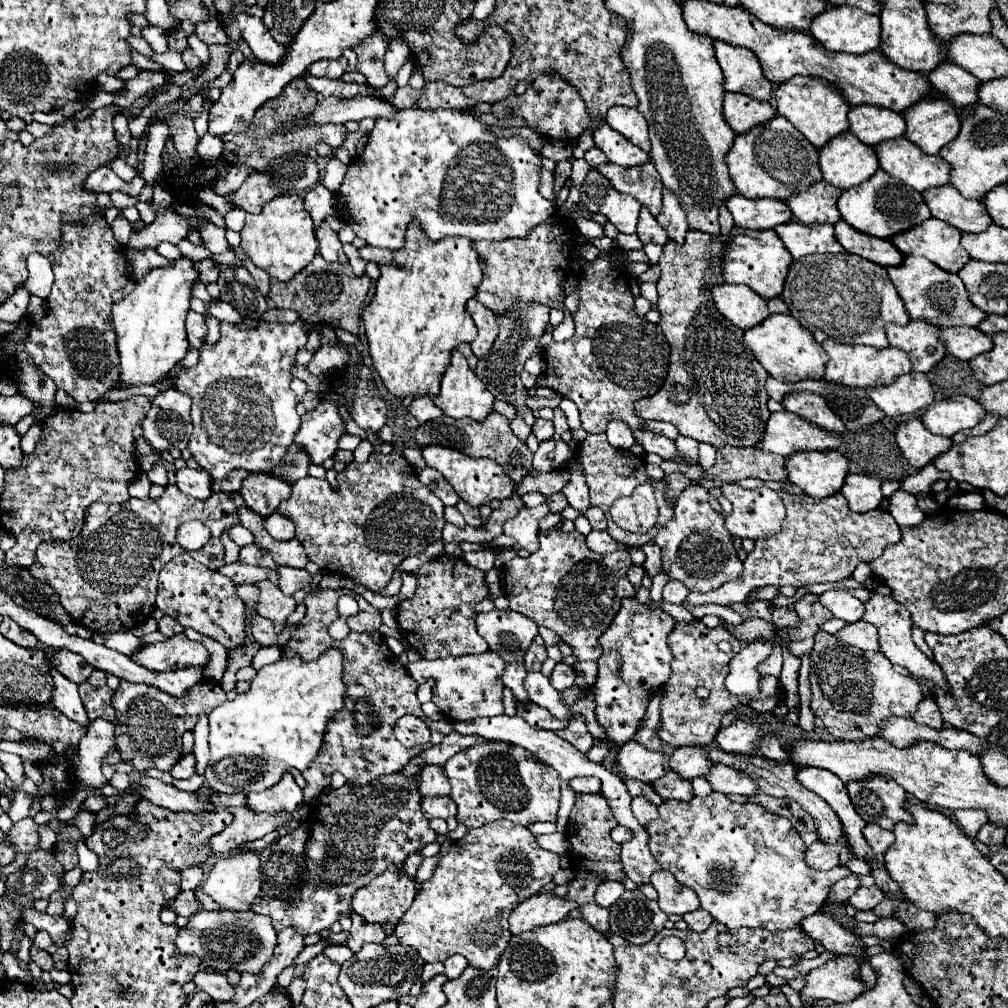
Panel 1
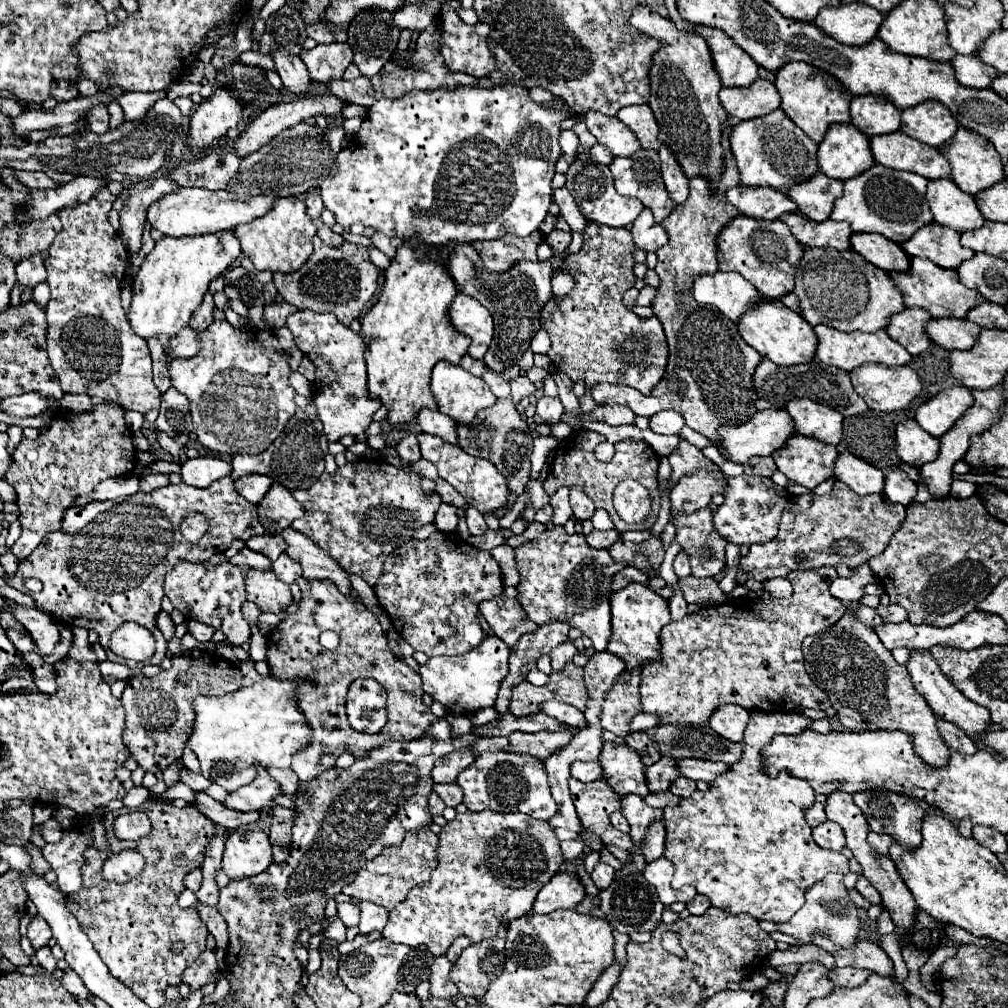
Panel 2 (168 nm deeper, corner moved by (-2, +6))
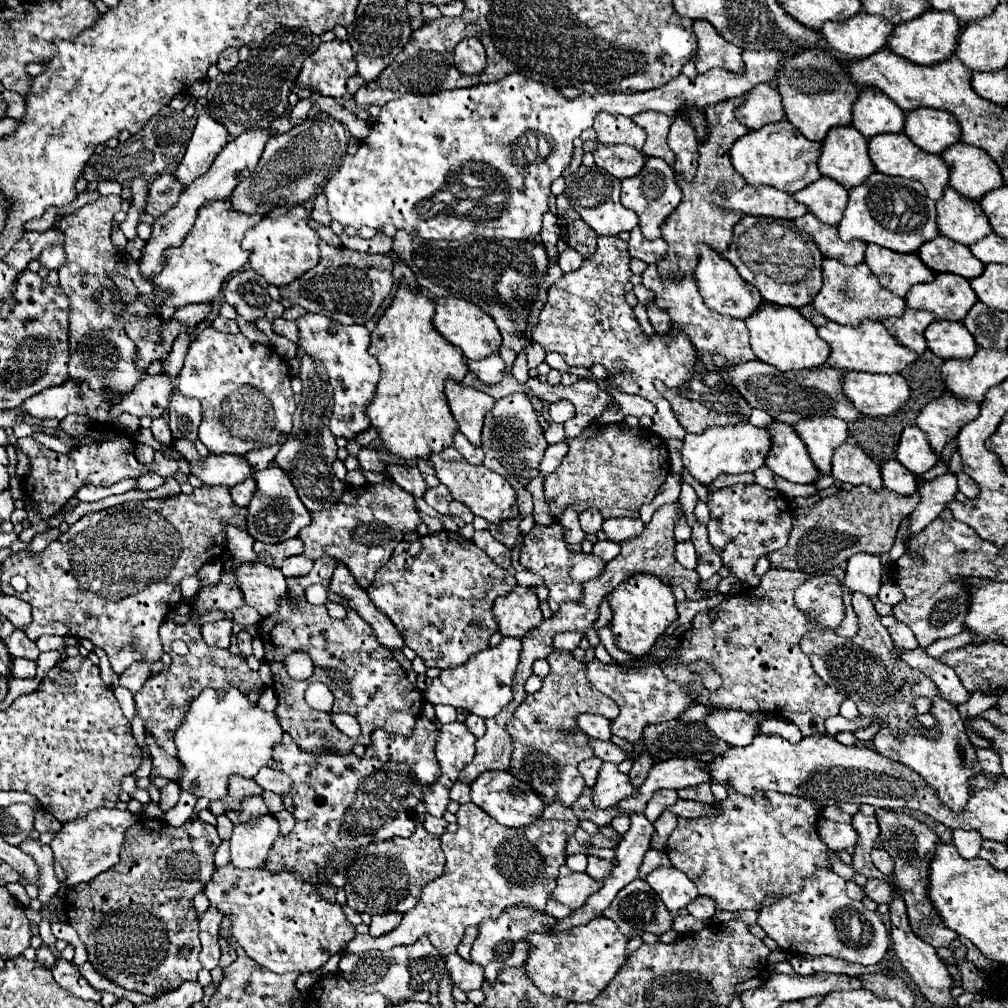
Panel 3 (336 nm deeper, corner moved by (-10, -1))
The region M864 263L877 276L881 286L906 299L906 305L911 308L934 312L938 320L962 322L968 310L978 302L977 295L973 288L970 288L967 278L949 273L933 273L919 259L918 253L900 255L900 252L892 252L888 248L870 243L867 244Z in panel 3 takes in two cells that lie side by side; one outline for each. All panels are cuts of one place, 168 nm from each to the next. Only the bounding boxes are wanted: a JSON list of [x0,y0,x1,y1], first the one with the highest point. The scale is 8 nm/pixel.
[[864,244,936,299],[906,273,976,322]]

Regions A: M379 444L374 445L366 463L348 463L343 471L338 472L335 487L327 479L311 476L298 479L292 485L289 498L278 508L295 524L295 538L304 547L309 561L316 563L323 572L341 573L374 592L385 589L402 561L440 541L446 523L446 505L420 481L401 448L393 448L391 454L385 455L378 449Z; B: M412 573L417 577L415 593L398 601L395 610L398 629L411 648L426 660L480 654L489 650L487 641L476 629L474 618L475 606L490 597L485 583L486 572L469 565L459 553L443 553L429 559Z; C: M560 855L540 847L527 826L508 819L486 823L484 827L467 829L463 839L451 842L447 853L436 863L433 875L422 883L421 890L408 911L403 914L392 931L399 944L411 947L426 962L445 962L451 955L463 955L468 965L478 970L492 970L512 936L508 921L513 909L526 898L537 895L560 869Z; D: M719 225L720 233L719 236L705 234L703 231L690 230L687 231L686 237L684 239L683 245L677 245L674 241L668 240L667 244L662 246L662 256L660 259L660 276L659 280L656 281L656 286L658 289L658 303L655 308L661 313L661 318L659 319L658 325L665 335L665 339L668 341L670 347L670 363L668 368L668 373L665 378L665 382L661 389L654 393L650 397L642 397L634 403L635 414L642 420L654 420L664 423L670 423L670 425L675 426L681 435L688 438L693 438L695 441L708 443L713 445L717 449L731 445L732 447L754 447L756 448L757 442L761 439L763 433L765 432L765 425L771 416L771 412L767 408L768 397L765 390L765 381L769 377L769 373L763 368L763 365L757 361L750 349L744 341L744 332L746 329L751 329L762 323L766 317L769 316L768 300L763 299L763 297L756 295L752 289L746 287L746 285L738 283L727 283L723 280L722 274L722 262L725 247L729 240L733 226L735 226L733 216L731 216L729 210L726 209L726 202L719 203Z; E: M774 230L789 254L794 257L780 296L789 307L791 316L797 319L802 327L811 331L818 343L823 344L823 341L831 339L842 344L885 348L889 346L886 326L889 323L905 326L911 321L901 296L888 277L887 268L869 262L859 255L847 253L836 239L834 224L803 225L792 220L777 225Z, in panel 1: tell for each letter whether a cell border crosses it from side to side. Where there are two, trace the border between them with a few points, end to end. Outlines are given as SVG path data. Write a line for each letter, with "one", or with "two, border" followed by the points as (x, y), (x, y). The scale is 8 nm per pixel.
A: one
B: one
C: one
D: two, border (724, 282), (709, 285), (704, 290), (710, 296), (714, 306), (729, 321), (744, 331)
E: two, border (843, 250), (835, 253), (814, 252), (804, 254), (794, 260)

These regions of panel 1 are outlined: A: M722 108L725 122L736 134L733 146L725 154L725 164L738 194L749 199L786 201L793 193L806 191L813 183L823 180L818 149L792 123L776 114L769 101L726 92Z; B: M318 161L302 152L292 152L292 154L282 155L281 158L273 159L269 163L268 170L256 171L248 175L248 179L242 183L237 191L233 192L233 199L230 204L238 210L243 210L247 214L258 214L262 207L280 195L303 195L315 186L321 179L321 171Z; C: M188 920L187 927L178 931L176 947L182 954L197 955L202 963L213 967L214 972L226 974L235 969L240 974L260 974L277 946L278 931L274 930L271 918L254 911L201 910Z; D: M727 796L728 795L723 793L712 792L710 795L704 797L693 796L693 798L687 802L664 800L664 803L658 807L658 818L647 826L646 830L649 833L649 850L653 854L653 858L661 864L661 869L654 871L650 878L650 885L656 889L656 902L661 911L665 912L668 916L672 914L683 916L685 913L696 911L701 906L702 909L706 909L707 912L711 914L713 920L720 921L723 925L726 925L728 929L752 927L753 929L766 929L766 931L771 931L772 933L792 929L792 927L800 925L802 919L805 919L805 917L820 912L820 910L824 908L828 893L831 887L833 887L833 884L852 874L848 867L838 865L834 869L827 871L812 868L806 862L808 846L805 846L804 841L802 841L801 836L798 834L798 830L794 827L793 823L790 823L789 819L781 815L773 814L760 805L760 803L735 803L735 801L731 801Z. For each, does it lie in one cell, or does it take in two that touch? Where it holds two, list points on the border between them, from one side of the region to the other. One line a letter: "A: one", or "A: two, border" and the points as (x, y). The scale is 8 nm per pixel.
A: two, border (775, 113), (766, 121), (736, 134)
B: one
C: one
D: two, border (661, 868), (668, 870), (679, 883), (688, 886), (696, 894), (700, 905)

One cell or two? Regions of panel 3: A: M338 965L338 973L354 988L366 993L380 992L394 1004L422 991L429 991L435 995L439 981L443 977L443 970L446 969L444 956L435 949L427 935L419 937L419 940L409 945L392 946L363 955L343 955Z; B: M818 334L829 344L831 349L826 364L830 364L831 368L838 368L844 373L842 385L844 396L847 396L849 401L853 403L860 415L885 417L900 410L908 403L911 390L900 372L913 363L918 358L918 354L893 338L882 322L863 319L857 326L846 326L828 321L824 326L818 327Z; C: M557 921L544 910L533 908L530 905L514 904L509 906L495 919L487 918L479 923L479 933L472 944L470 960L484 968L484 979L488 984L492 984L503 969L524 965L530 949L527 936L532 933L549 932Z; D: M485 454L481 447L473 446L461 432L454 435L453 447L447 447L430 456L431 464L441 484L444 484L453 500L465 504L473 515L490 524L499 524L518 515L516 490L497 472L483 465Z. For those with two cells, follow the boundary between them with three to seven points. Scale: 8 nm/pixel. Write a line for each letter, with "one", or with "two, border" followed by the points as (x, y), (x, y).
A: one
B: two, border (843, 372), (857, 370), (875, 373), (899, 373)
C: one
D: two, border (453, 447), (469, 463), (482, 465)

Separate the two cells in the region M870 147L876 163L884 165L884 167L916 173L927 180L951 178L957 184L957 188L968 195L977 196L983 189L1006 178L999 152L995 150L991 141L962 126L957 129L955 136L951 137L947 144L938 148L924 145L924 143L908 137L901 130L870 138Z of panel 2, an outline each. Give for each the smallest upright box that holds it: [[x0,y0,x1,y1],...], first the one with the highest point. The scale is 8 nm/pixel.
[[938,126,1006,196],[870,130,951,180]]

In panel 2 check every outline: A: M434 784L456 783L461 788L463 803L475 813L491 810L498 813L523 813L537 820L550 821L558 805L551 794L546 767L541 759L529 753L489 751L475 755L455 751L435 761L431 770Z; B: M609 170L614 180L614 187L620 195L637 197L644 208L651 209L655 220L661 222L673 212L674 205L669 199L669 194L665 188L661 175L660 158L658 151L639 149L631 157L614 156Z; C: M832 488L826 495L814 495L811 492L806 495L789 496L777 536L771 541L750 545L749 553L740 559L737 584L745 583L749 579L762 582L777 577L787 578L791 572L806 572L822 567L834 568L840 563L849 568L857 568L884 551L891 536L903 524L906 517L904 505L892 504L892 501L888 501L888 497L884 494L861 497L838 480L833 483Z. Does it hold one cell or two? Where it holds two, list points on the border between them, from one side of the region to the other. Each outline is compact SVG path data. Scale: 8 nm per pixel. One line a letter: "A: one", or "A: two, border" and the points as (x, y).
A: two, border (476, 756), (455, 778), (456, 782)
B: one
C: one

